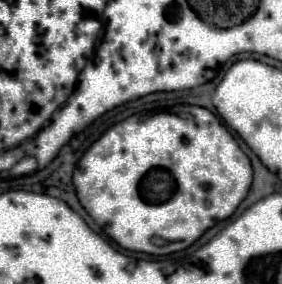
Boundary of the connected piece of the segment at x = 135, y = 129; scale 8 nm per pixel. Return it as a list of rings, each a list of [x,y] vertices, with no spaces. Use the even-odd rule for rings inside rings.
[[[184,106],[165,112],[168,113],[164,113],[163,110],[152,110],[140,114],[140,117],[139,114],[135,114],[134,117],[114,125],[90,147],[90,151],[84,153],[84,157],[78,161],[76,171],[74,171],[74,187],[76,187],[78,199],[80,199],[82,207],[88,211],[88,215],[96,221],[96,225],[100,225],[104,229],[104,233],[108,237],[112,237],[120,247],[124,247],[128,251],[148,253],[148,255],[170,255],[170,253],[190,247],[194,241],[198,241],[198,237],[202,237],[202,233],[206,229],[213,227],[217,221],[224,221],[224,219],[232,217],[232,213],[244,201],[244,197],[248,195],[250,185],[252,185],[250,159],[242,153],[236,139],[226,131],[222,121],[214,113],[210,113],[204,107],[188,107],[186,109]]]

